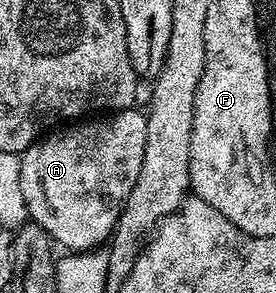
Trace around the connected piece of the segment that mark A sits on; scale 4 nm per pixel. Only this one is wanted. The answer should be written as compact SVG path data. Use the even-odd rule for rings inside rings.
M137 107L124 108L105 118L70 122L59 128L62 128L59 132L51 136L43 135L21 153L20 194L24 194L26 199L29 219L41 226L55 245L63 244L66 250L75 253L94 250L105 245L113 236L114 228L118 225L118 215L140 178L140 166L144 163L144 142L148 139L146 113Z

